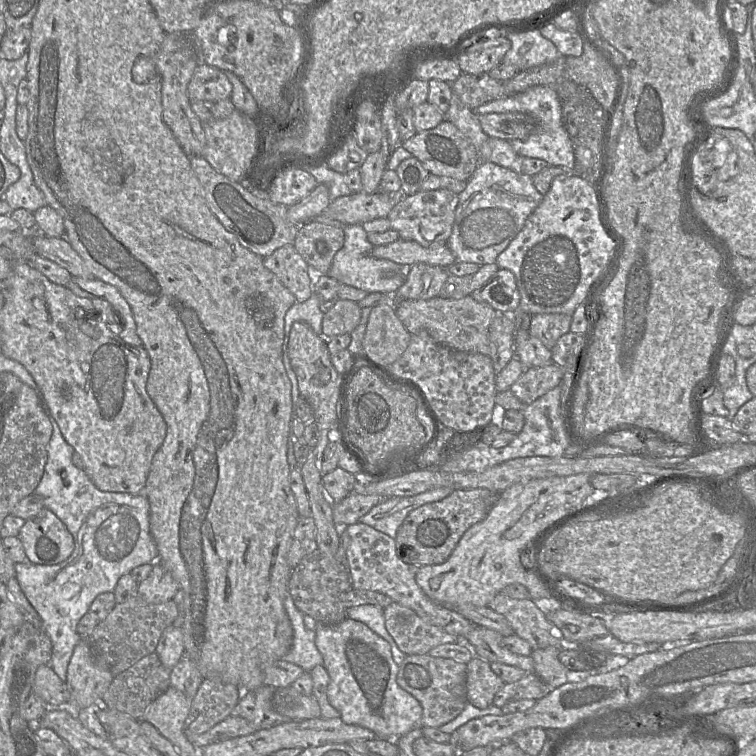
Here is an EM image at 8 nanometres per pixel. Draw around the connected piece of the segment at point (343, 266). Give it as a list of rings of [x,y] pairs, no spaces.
[[[362,224],[344,226],[344,236],[344,245],[334,256],[327,276],[367,293],[393,294],[404,284],[407,279],[406,267],[387,259],[373,257],[371,252],[374,246],[368,241],[368,233]]]

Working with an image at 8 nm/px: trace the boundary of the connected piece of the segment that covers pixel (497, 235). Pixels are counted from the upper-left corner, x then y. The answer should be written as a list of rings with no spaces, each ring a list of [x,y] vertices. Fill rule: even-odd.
[[[480,161],[466,188],[459,194],[452,233],[447,241],[456,262],[479,266],[496,263],[497,257],[522,230],[542,199],[543,195],[533,185],[532,176],[490,161]]]

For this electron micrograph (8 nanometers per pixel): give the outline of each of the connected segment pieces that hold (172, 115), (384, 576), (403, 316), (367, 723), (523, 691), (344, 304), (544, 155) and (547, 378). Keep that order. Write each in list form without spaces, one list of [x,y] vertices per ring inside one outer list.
[[[193,32],[166,33],[157,54],[151,58],[139,58],[132,68],[132,78],[136,83],[147,83],[154,76],[160,74],[162,79],[163,120],[189,157],[201,156],[206,145],[202,122],[192,110],[191,100],[188,96],[188,85],[198,66]]]
[[[361,522],[340,528],[340,544],[346,553],[352,588],[383,593],[394,602],[413,610],[424,621],[465,642],[466,634],[475,624],[454,610],[435,603],[423,592],[416,583],[419,566],[407,564],[398,557],[395,539]]]
[[[471,295],[461,299],[437,296],[428,300],[405,300],[395,306],[395,313],[411,335],[428,332],[436,342],[456,351],[490,356],[489,328],[498,312]]]
[[[346,618],[337,625],[318,623],[315,642],[323,658],[330,682],[327,695],[346,724],[373,731],[377,739],[396,742],[421,726],[422,706],[402,689],[396,677],[399,665],[394,662],[390,644],[364,623]]]
[[[535,672],[526,673],[520,680],[504,685],[495,694],[493,705],[502,708],[505,704],[521,699],[540,700],[551,692],[549,685],[544,683]]]
[[[336,299],[331,309],[324,313],[322,336],[332,338],[342,334],[351,334],[360,320],[361,308],[357,302],[348,299]]]
[[[532,86],[524,92],[486,102],[473,109],[473,111],[478,115],[522,112],[536,116],[539,119],[539,132],[531,134],[526,140],[514,139],[509,141],[514,151],[521,156],[544,160],[549,166],[562,167],[567,171],[573,171],[573,148],[570,138],[562,124],[561,104],[554,86]]]
[[[554,363],[532,367],[525,369],[510,390],[524,405],[528,405],[559,386],[563,377],[564,369]]]

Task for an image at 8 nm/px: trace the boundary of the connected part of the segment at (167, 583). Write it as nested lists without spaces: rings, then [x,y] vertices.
[[[159,561],[153,563],[150,575],[138,585],[138,596],[152,604],[171,600],[178,592],[178,583]]]

